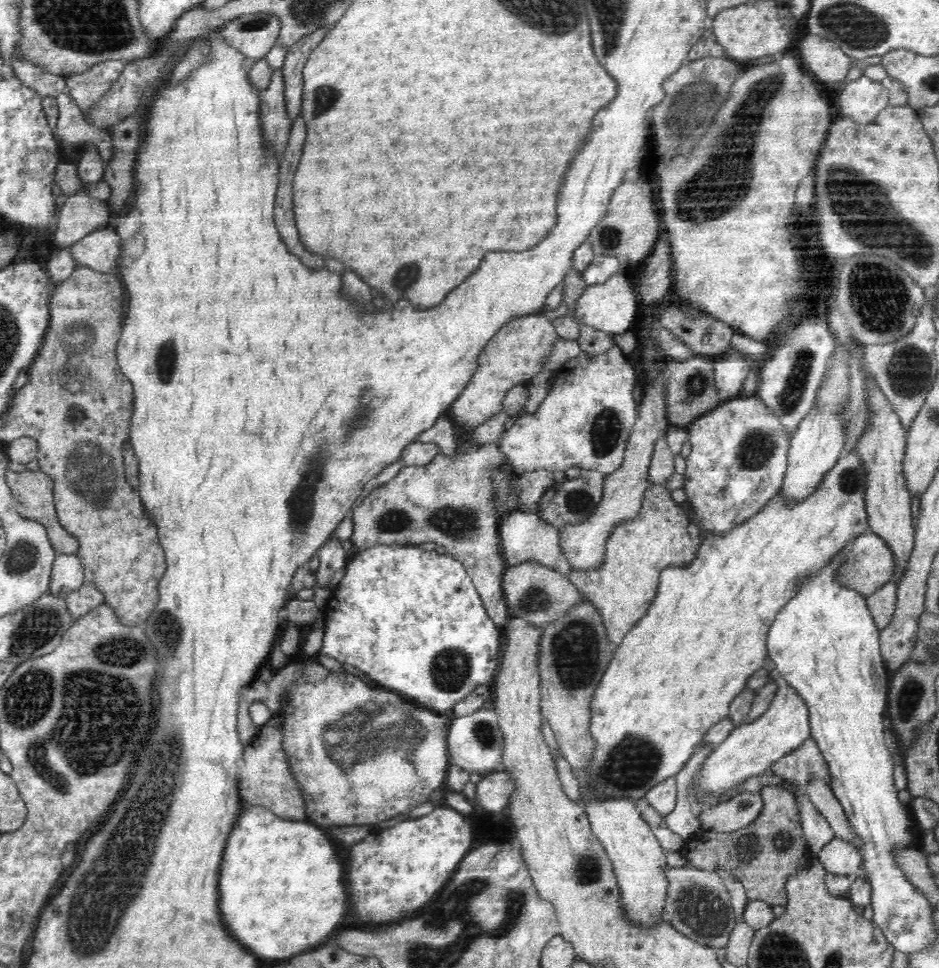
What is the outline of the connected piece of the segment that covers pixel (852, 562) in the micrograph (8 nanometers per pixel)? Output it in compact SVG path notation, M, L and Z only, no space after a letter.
M864 533L850 542L848 550L836 574L842 586L867 597L893 580L897 560L885 539L874 533Z

